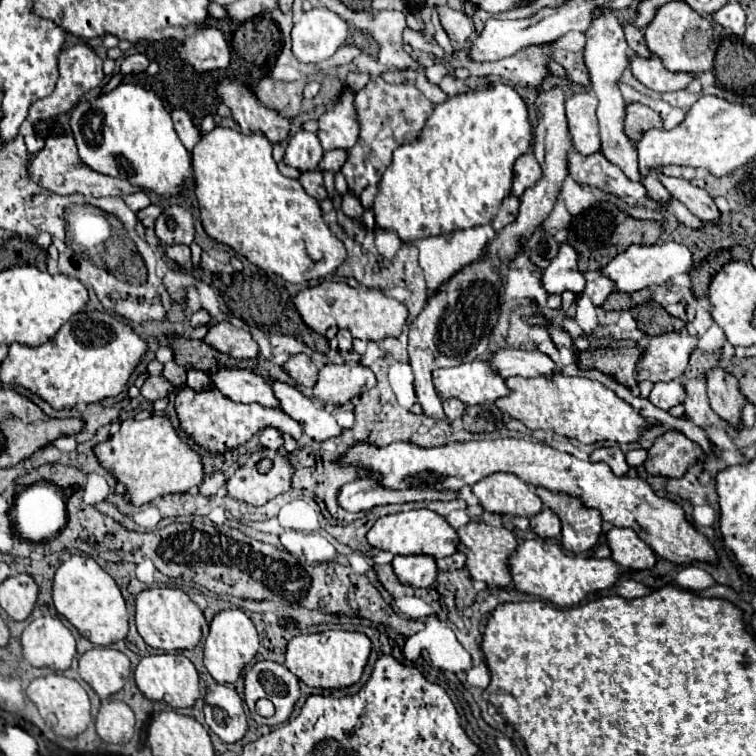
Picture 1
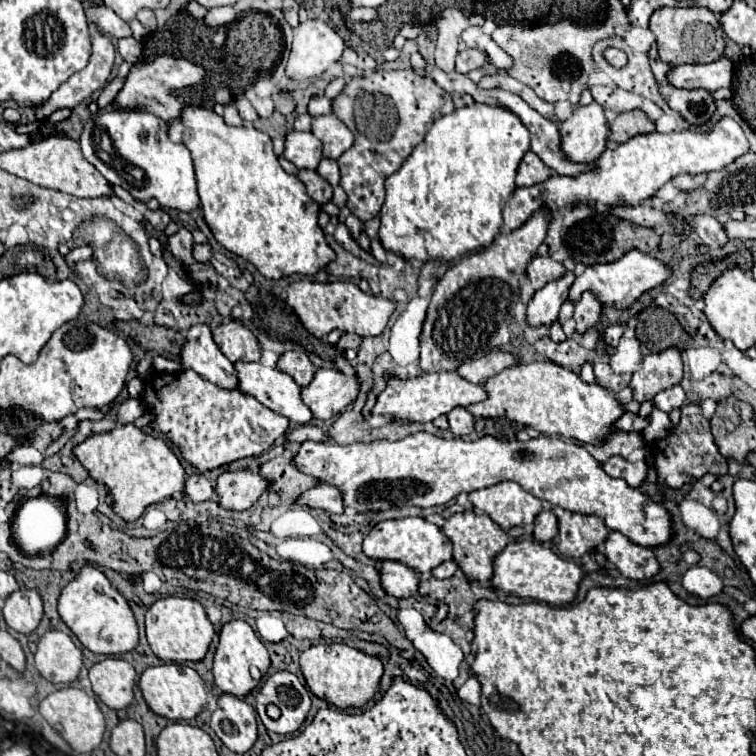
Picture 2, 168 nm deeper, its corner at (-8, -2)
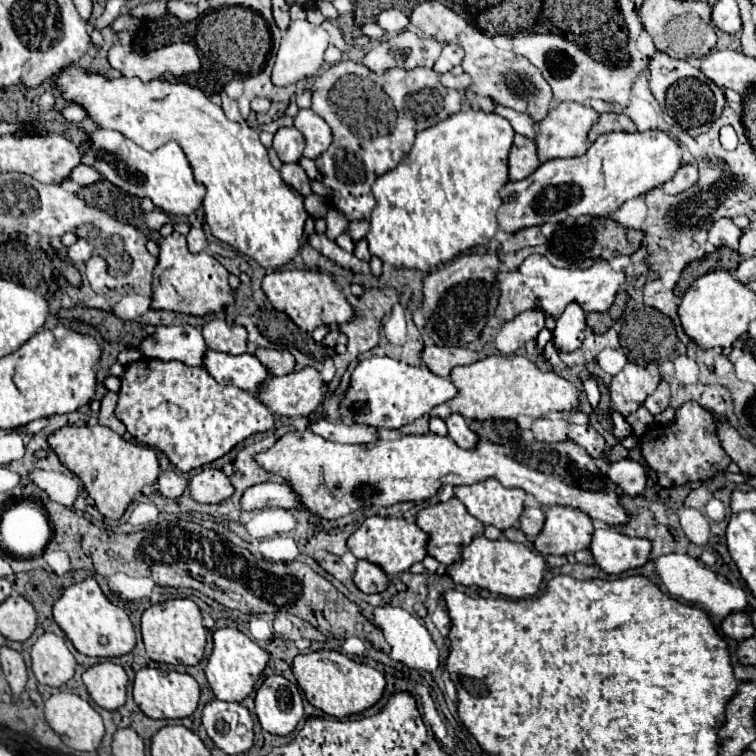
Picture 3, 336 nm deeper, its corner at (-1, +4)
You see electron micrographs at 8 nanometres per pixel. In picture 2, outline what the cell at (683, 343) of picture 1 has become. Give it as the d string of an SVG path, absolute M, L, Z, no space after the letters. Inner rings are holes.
M669 347L661 353L649 353L641 369L633 373L631 379L631 389L633 389L633 399L639 403L643 401L653 401L653 397L683 379L683 361L681 361L681 351L675 347Z

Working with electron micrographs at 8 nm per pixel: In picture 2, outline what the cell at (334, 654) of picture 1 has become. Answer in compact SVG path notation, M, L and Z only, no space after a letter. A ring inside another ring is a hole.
M319 643L311 645L301 653L301 673L309 685L309 689L321 697L333 703L339 709L347 707L361 707L365 705L377 691L379 679L383 675L383 665L377 655L367 655L355 647L349 647L345 643Z

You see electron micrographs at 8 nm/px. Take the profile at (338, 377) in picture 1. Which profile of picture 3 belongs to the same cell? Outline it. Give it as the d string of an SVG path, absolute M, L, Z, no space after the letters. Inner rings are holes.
M314 367L294 369L282 377L268 377L254 393L274 415L308 417L324 399L324 381Z

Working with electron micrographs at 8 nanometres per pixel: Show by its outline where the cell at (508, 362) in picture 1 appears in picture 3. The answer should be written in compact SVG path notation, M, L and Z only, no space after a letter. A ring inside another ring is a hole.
M426 343L420 353L420 359L438 377L448 377L452 367L470 365L472 361L478 361L478 355L464 347L438 347Z

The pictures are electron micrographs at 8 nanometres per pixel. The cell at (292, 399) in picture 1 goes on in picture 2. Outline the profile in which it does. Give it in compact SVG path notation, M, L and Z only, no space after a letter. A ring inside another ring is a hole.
M243 361L235 363L235 369L237 369L237 375L239 375L239 391L243 391L247 395L253 395L265 407L269 407L273 411L279 411L281 415L285 415L289 421L293 421L297 425L313 423L313 411L303 403L301 387L287 373L283 373L279 369L265 367L261 363L243 363Z

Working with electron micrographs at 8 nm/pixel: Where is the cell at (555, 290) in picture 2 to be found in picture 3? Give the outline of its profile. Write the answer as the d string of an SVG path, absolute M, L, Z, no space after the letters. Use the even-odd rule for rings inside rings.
M540 309L524 311L518 317L514 317L514 321L506 323L500 329L500 333L496 335L496 349L504 355L512 355L526 341L536 339L542 329L544 329L544 313Z

